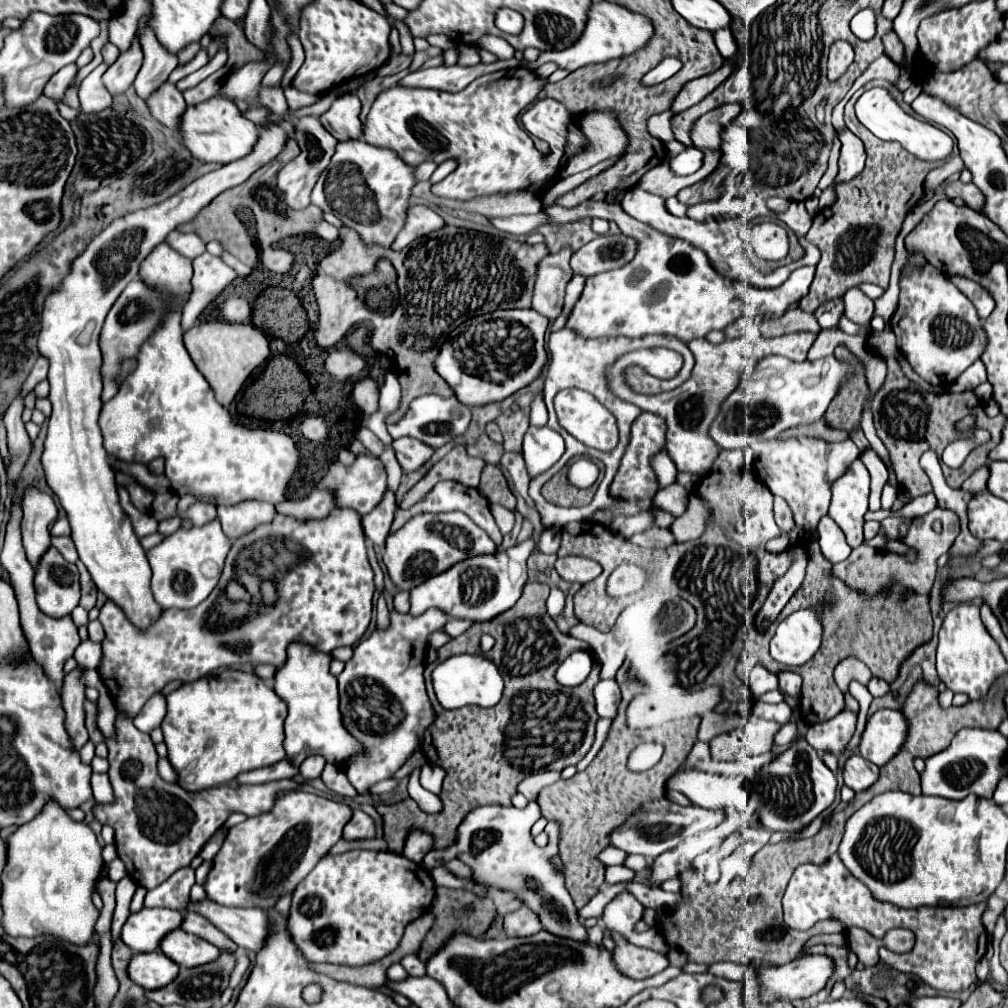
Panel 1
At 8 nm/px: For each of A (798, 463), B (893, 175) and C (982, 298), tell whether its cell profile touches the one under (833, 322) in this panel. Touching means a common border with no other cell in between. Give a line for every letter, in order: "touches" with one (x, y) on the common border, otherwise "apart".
A: apart
B: touches (825, 301)
C: apart

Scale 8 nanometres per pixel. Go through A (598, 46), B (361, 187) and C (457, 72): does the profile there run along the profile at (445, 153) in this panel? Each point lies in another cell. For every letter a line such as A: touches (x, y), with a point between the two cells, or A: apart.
A: touches (527, 68)
B: touches (390, 149)
C: touches (446, 90)

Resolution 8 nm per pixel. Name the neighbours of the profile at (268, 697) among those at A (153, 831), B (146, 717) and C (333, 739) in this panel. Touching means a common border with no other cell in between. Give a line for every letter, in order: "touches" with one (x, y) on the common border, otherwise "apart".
A: touches (199, 791)
B: touches (166, 711)
C: touches (285, 718)

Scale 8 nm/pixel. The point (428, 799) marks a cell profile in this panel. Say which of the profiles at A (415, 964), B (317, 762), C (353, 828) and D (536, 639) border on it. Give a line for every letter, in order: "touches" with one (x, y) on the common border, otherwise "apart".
A: apart
B: apart
C: apart
D: touches (423, 809)

